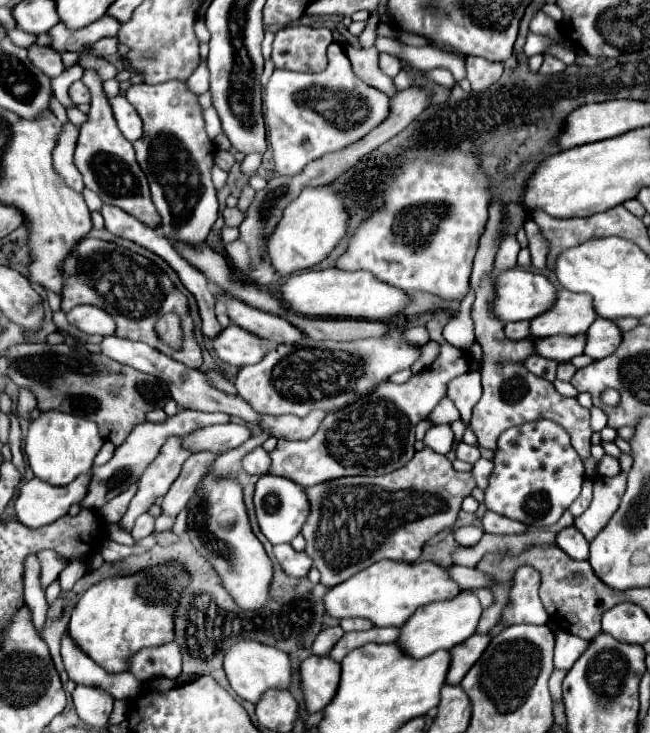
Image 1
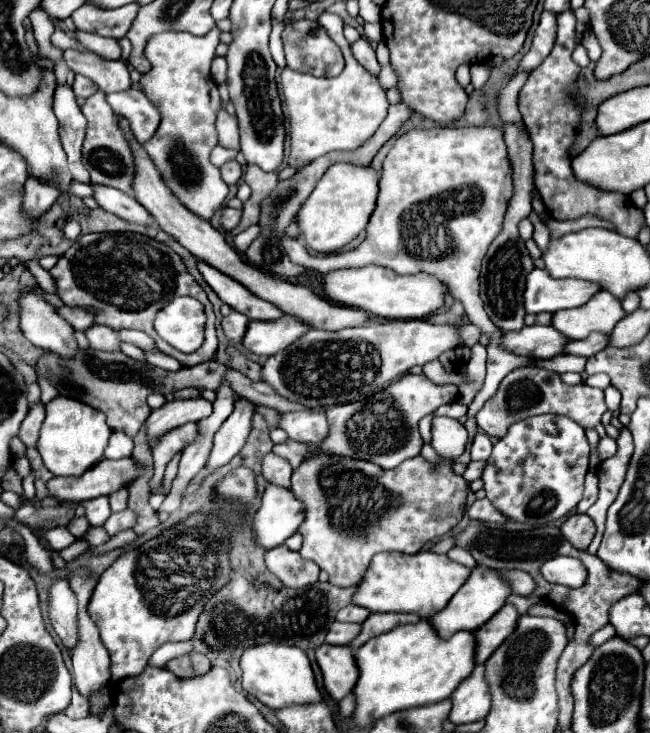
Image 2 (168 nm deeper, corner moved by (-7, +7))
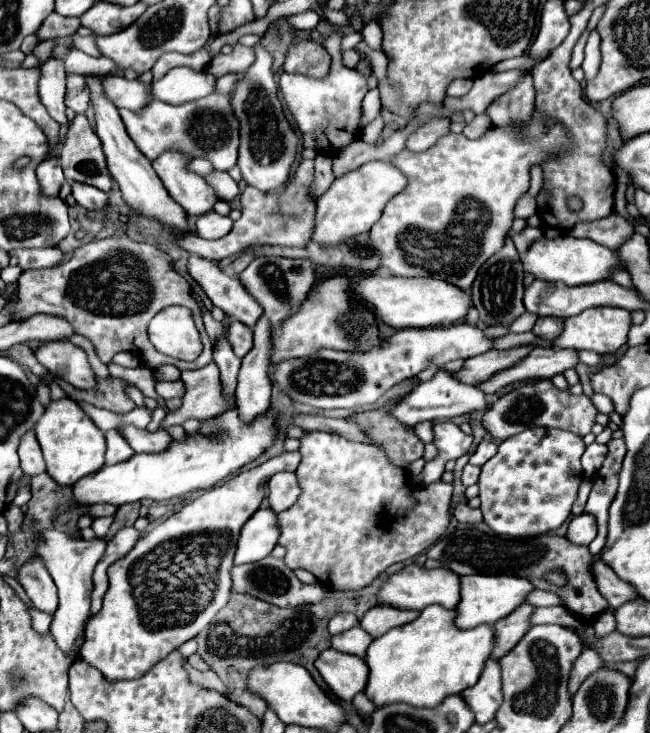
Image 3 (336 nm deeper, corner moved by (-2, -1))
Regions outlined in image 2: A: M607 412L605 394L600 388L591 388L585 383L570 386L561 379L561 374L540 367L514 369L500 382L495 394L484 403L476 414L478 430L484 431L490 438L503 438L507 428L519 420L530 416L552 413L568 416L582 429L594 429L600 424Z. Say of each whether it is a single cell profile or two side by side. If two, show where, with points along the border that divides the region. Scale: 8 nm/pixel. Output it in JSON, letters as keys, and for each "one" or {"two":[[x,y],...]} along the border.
{"A":"one"}

